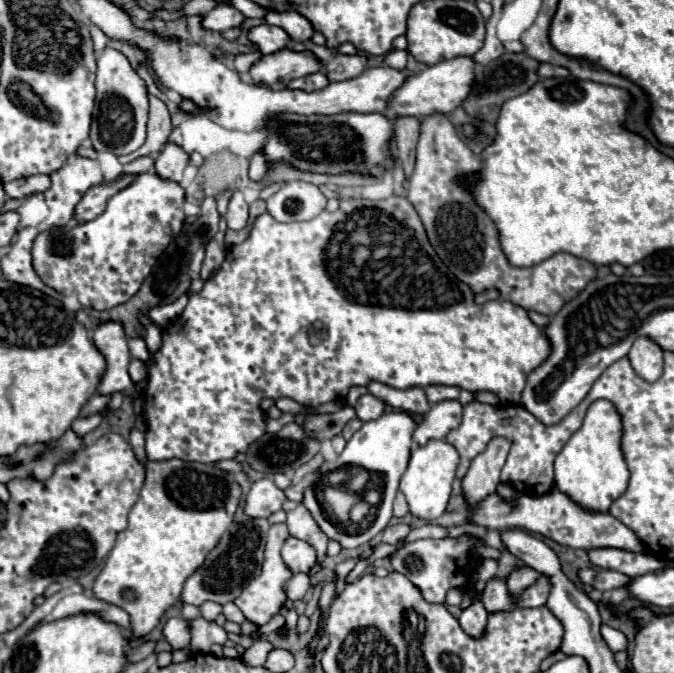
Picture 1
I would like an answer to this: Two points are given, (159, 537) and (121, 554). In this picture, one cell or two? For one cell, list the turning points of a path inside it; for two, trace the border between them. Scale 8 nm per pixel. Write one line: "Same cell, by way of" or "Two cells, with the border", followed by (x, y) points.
Same cell, by way of (131, 550)

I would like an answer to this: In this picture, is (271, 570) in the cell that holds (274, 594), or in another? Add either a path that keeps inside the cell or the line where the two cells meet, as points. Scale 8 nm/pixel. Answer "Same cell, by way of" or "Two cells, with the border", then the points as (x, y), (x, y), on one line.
Same cell, by way of (273, 582)

